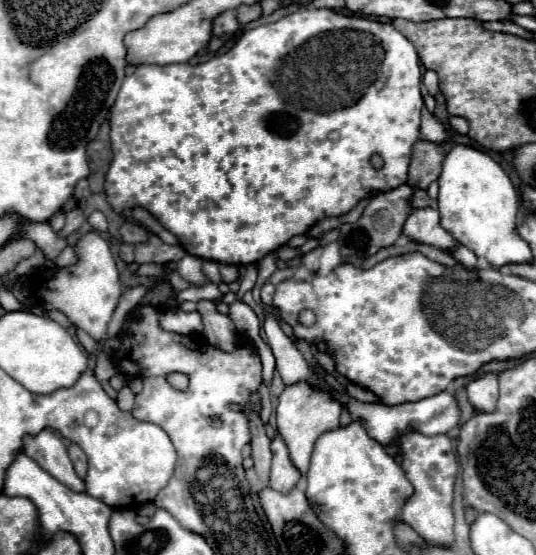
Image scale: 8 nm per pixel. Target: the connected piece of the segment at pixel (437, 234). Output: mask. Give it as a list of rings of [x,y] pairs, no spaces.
[[[419,208],[413,210],[403,226],[403,234],[419,244],[429,244],[439,250],[451,250],[457,240],[439,226],[439,210]]]

